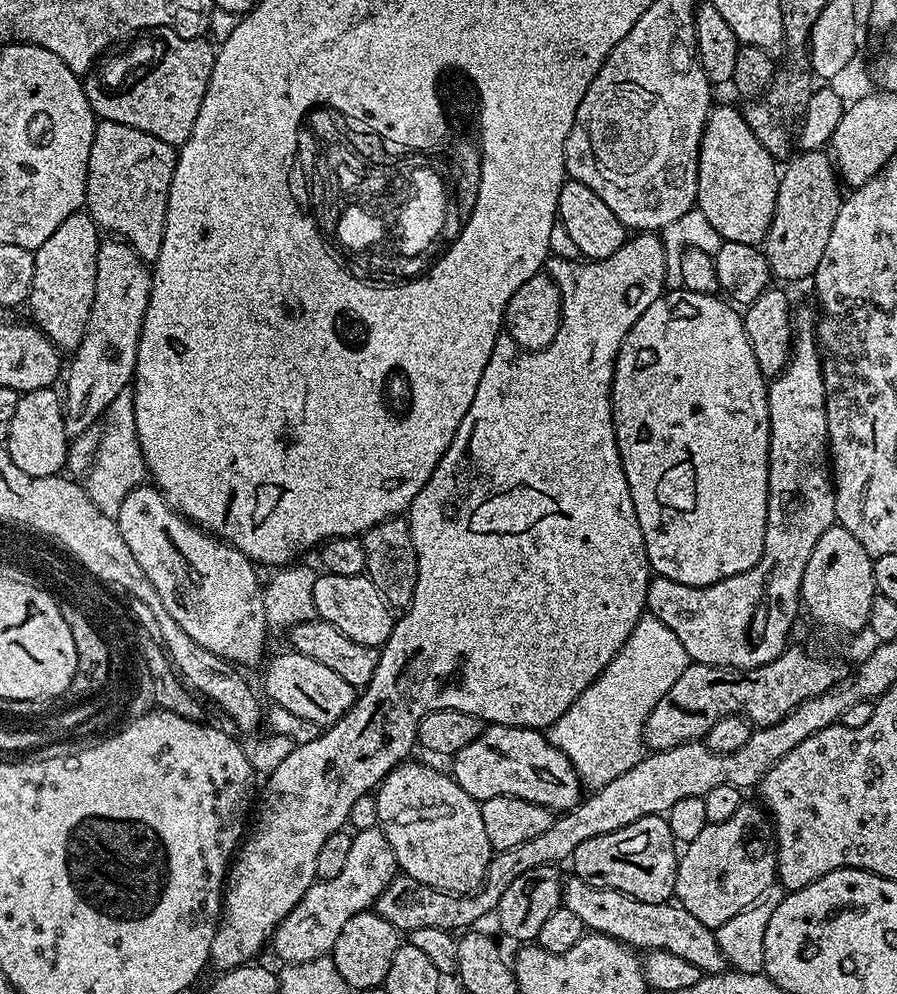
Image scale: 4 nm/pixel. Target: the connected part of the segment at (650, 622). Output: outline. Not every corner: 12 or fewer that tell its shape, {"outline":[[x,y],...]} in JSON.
{"outline":[[641,616],[547,729],[595,790],[646,755],[644,719],[690,663]]}

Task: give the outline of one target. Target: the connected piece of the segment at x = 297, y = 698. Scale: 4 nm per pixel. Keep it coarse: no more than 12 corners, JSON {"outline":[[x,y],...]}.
{"outline":[[285,650],[265,667],[275,707],[327,726],[356,703],[334,670]]}

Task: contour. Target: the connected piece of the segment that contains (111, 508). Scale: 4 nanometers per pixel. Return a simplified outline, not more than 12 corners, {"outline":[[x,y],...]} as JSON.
{"outline":[[123,387],[107,408],[86,474],[91,500],[115,519],[147,475]]}

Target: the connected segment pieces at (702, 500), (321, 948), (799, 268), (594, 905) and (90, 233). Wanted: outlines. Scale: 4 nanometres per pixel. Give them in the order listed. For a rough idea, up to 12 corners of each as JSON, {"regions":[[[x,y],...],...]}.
{"regions":[[[727,299],[630,326],[612,421],[651,571],[712,584],[712,464],[768,480]],[[379,827],[356,832],[346,867],[317,880],[270,948],[285,965],[329,955],[354,914],[398,874]],[[831,155],[779,173],[762,251],[777,281],[815,277],[842,199]],[[572,874],[562,904],[589,933],[725,971],[715,931],[679,903]],[[87,211],[34,252],[26,308],[75,353],[102,243]]]}

